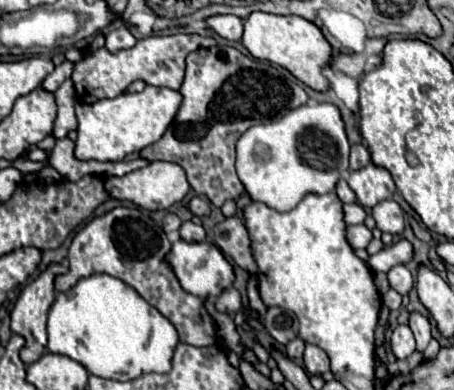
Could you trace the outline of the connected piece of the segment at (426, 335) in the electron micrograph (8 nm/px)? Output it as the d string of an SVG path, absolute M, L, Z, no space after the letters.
M412 313L410 315L410 329L412 329L414 339L416 339L416 349L424 351L432 339L430 337L430 321L418 313Z

